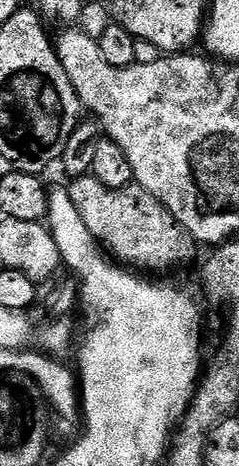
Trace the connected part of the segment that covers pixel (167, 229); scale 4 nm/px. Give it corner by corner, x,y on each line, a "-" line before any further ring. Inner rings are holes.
94,176
74,179
70,185
69,197
85,228
96,242
106,249
108,246
112,250
110,253
124,267
134,268
139,272
171,270
190,260
191,246
193,247
191,235
168,212
165,204
161,204
161,200
157,200
157,196
153,196
148,190
143,190
137,184
125,188
105,188
105,184
101,184
101,180

